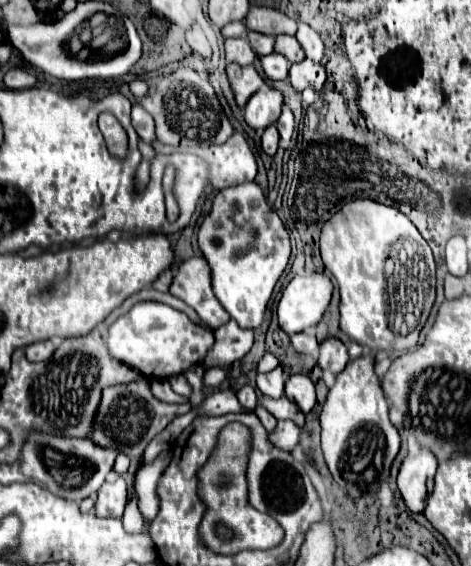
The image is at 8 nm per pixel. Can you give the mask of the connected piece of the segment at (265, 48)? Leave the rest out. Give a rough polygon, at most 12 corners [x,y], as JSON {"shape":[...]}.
{"shape":[[249,31],[255,53],[273,53],[275,37]]}

